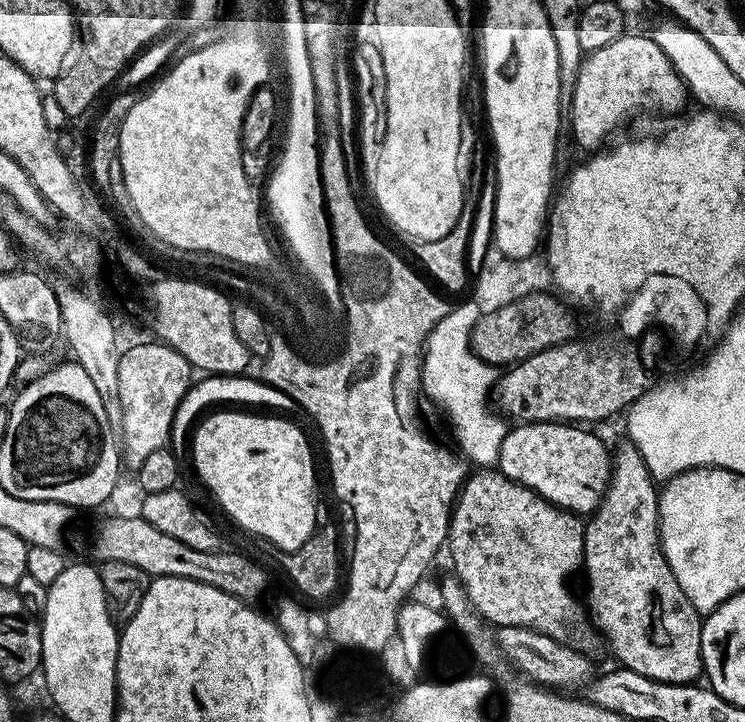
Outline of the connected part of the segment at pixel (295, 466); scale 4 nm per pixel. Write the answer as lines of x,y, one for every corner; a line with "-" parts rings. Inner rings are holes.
216,410
205,415
203,419
195,425
194,435
191,437
192,460
196,463
196,472
204,479
204,484
216,495
218,503
224,507
224,512
240,528
245,528
248,532
253,532
256,536
261,536
264,540
269,540
272,544
280,547
281,553
293,552
310,538
310,534
316,531
318,521
316,521
316,468
312,465
312,448
308,445
308,440
304,437
304,432
296,424
291,424
291,419
281,418
276,414
264,414
268,416
251,416
248,410

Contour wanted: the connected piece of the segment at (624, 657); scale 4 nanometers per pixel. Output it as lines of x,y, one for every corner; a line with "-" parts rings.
623,442
611,453
612,457
612,476
608,480
608,489
602,498
600,507
587,517
584,526
584,563
582,565
583,575
588,575
588,600
586,608
598,629
599,635
608,643
608,648
617,656
619,663
625,668
634,670
651,680
661,680
667,684
690,684
701,679
704,663
702,662
702,634
700,625
702,623
701,613
696,611
690,598
678,586
678,578
670,570
670,562
666,562
664,547
660,545
660,493
657,481
653,480
646,462
642,460
642,454
638,452
635,445
631,442

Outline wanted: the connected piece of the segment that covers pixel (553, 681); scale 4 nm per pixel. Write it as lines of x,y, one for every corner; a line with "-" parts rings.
518,626
497,627
495,634
501,657
507,660
517,673
523,674
537,686
543,686
548,690
583,689
594,679
591,655
579,652
576,648
558,642
546,634

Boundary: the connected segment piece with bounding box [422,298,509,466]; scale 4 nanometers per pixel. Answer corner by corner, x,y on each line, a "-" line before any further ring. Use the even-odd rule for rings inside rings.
472,298
466,299
465,304
457,308
456,305
449,307
446,318
442,318
442,322
434,328
424,346
422,392
424,396
426,394
430,399
437,400
452,419
452,428
460,443
459,451
469,461
472,459
476,466
492,466
500,459
502,438
506,438
509,425
503,415
488,412
490,393
498,379
497,369
476,357
469,344
469,336
480,318
481,312

